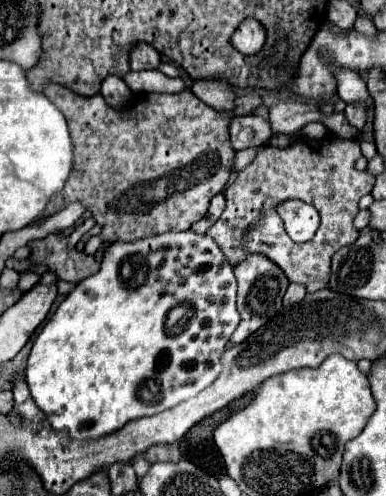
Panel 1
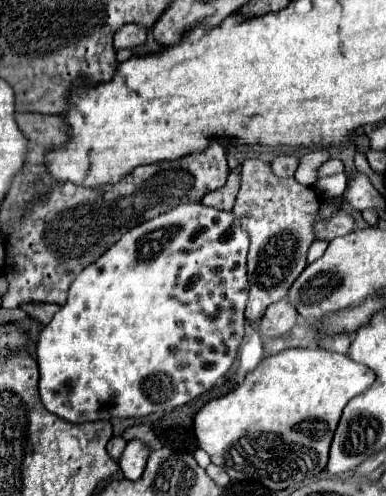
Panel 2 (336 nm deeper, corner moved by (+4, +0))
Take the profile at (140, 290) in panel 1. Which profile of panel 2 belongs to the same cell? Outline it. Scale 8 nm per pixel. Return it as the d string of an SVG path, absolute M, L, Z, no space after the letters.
M183 203L173 207L171 211L145 221L131 231L123 233L123 237L109 247L95 263L83 269L69 287L67 303L55 313L49 325L39 335L37 343L37 363L39 363L39 393L41 401L53 415L69 421L69 423L85 423L85 421L109 421L113 417L143 417L159 411L173 411L181 407L201 393L209 391L217 379L221 379L235 361L237 349L245 337L245 303L249 293L247 279L247 249L249 235L241 227L239 219L231 211L221 211L207 207L203 203Z

